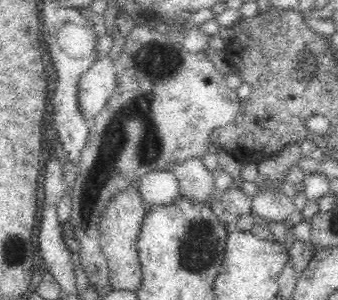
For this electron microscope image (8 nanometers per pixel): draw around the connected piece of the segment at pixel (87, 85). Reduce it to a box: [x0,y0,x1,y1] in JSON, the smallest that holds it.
[79,54,117,121]

